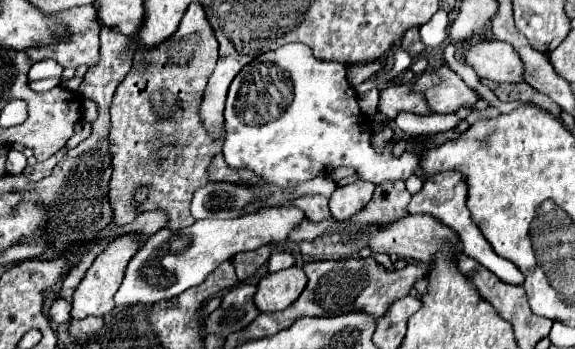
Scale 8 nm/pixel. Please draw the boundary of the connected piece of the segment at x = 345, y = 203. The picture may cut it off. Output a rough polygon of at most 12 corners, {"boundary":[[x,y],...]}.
{"boundary":[[366,180],[340,186],[330,212],[348,220],[370,202],[374,184]]}

